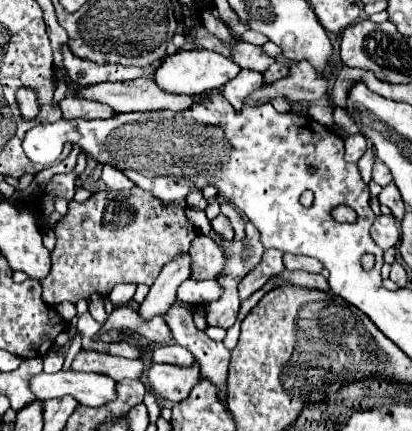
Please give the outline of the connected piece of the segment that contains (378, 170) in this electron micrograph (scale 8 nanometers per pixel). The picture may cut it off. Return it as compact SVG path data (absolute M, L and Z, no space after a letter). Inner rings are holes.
M375 161L375 167L373 167L373 181L381 187L389 185L391 183L391 173L387 169L387 165L383 165L381 161Z

